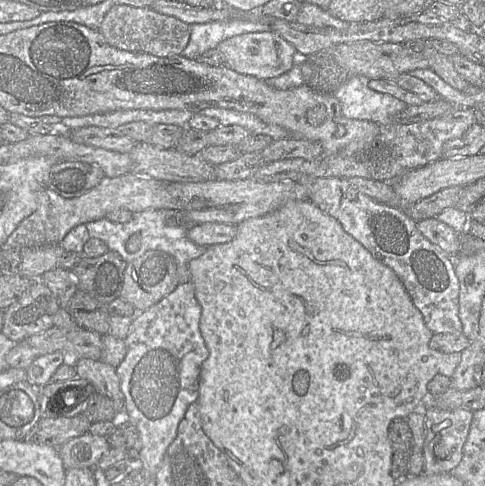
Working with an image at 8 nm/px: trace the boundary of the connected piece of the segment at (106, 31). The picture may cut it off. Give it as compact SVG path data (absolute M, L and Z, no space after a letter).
M116 4L106 14L100 28L106 42L118 49L149 53L158 57L182 55L190 39L190 25L173 16L164 15L147 7Z

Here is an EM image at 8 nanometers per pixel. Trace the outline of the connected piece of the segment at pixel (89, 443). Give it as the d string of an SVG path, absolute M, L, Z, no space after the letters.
M87 432L65 442L60 446L59 453L65 470L93 469L109 449L110 445L106 437Z

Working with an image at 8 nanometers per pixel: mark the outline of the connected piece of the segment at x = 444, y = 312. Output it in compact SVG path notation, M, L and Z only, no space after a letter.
M316 177L302 180L302 183L306 185L307 199L338 220L348 234L396 273L432 333L462 332L463 326L458 314L459 280L455 273L454 259L420 233L416 225L417 221L410 218L402 208L378 202L360 192L346 178Z

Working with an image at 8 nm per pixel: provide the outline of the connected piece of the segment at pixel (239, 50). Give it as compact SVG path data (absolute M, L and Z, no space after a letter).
M252 32L233 36L218 45L224 65L232 70L267 80L288 72L299 60L295 47L280 35L272 32Z

